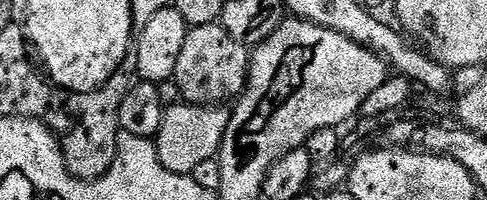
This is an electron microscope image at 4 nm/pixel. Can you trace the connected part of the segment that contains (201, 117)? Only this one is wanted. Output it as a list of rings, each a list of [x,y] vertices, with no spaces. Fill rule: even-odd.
[[[178,101],[166,108],[161,121],[161,129],[153,140],[157,149],[157,157],[161,157],[161,165],[169,169],[169,173],[189,175],[191,170],[201,161],[216,158],[219,146],[223,144],[225,129],[231,120],[231,111],[223,105],[196,105],[186,101]]]

